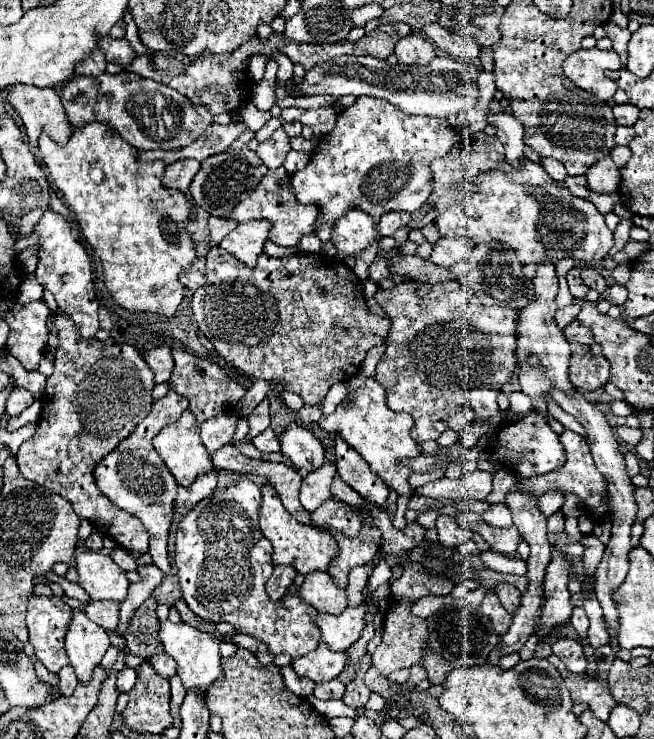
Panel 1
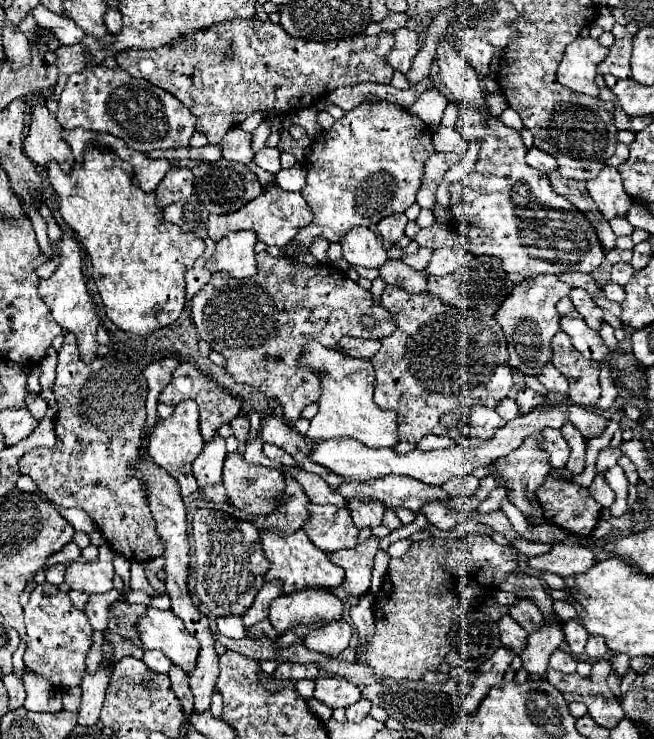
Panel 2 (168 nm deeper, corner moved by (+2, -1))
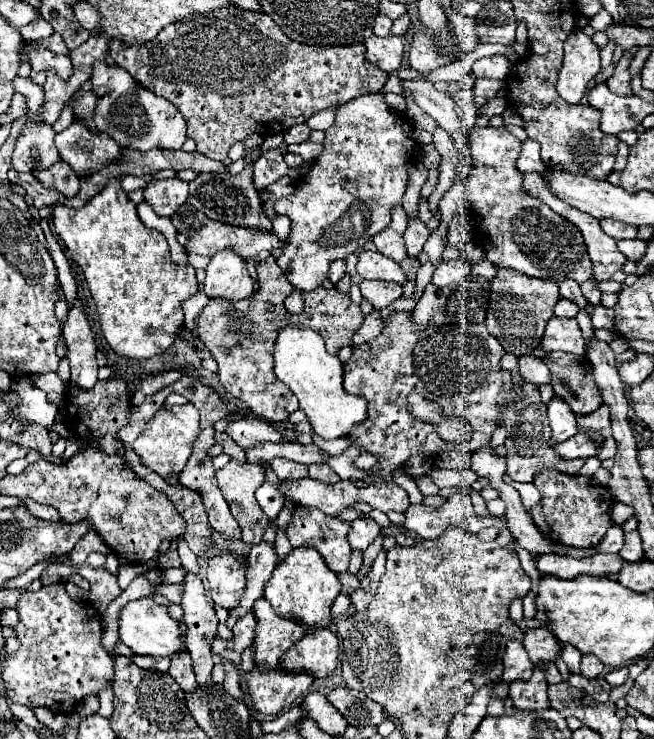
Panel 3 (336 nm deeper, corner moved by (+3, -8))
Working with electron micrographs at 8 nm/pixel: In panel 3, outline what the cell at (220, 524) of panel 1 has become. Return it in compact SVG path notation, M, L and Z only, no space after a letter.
M220 552L208 562L208 582L212 602L230 610L238 606L246 584L246 568L228 552Z

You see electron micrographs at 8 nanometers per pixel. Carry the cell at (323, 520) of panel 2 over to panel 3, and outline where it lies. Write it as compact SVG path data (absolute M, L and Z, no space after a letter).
M298 506L292 514L292 520L290 520L290 526L286 528L286 536L292 544L292 548L300 548L300 546L310 546L310 548L316 548L326 566L340 574L340 572L346 572L348 570L348 562L350 562L350 554L352 554L352 548L346 540L346 534L350 530L350 524L336 518L336 516L326 516L322 514L322 510L314 510L314 508L306 508L306 506Z

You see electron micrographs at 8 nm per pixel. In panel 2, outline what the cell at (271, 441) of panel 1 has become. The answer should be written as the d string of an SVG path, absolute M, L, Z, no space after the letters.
M265 443L263 445L263 453L269 457L269 459L273 459L273 461L277 461L277 463L283 463L283 465L291 465L291 467L297 467L297 463L281 449L281 447L275 447L275 445L271 445L271 443Z

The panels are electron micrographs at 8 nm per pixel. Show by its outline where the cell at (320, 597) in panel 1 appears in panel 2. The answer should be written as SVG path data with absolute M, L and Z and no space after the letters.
M309 587L307 591L295 591L295 595L279 595L269 607L269 621L281 633L299 623L331 623L343 617L343 603L333 591L319 591L319 587Z

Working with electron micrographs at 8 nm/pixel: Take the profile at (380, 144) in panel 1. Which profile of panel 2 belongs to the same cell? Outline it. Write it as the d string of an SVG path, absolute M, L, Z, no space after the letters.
M383 101L377 105L361 103L355 109L347 111L331 129L323 131L311 145L311 155L307 157L307 185L301 195L309 203L313 221L295 235L293 243L309 247L315 237L325 237L327 241L339 241L351 227L365 225L375 229L375 225L393 215L403 213L409 205L415 203L419 183L423 181L425 161L437 153L433 147L433 131L417 115L397 109L391 103Z

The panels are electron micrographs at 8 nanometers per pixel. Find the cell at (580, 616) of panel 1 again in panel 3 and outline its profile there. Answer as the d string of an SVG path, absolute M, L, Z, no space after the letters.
M562 646L562 660L572 674L580 674L580 652L574 646Z

